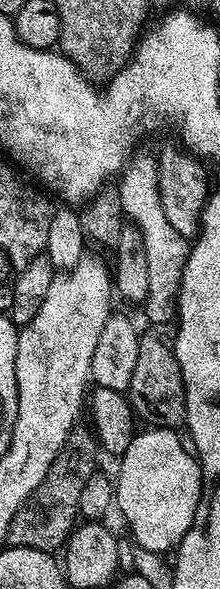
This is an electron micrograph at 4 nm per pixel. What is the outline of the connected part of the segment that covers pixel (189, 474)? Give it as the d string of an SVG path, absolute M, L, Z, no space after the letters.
M150 427L137 432L124 454L121 454L120 471L114 483L114 501L128 523L135 541L154 553L175 550L192 528L197 507L203 493L203 473L199 460L183 445L173 428Z

